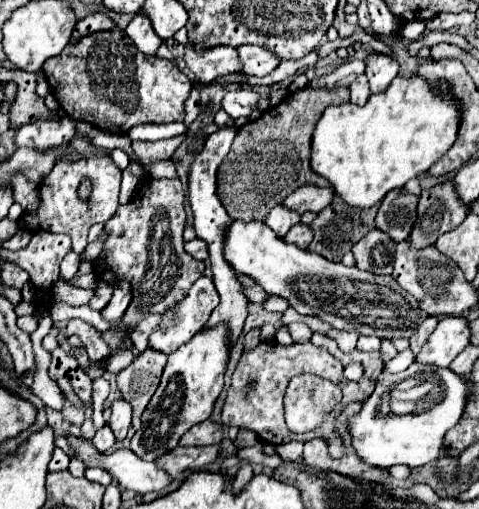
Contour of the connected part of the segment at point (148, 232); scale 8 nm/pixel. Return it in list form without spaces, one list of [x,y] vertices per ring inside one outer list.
[[[146,179],[138,195],[134,195],[126,205],[120,205],[116,213],[104,223],[104,227],[108,229],[108,237],[106,237],[102,253],[94,261],[94,273],[110,285],[118,281],[130,283],[132,303],[128,305],[122,317],[122,323],[126,327],[140,323],[148,313],[164,313],[168,307],[178,303],[178,299],[186,297],[186,291],[204,273],[204,261],[190,257],[184,249],[184,239],[182,239],[184,223],[186,223],[184,187],[180,179]]]

